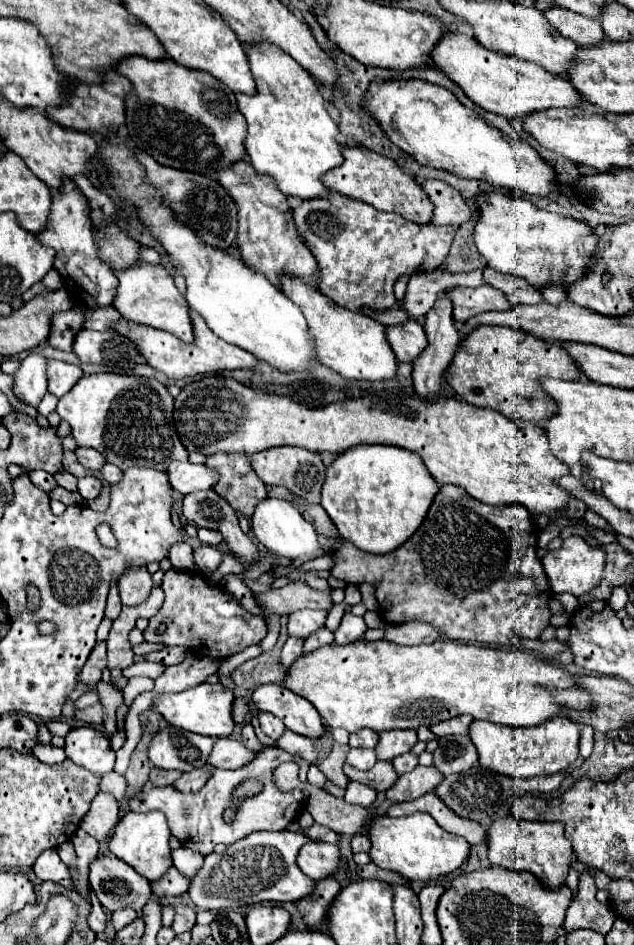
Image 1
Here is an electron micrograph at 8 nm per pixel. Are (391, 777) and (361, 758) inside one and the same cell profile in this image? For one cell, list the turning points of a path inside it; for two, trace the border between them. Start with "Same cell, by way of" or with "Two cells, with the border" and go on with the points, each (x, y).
Two cells, with the border (346, 764), (360, 770), (367, 770), (371, 769), (378, 760)

